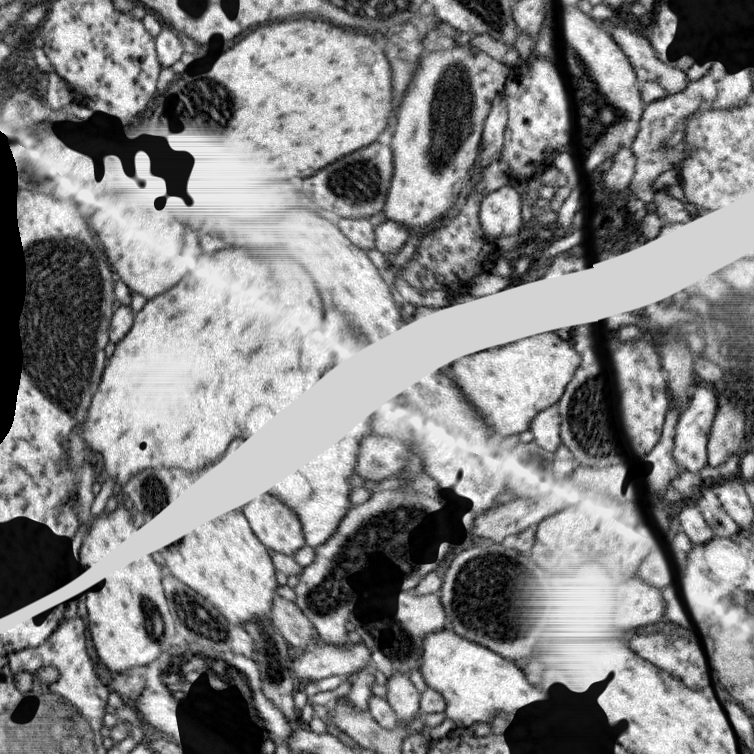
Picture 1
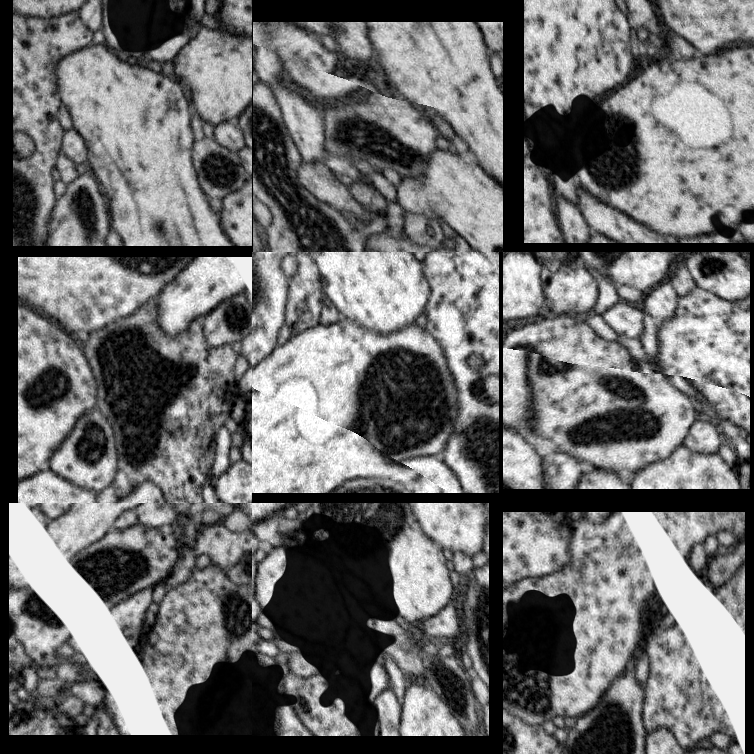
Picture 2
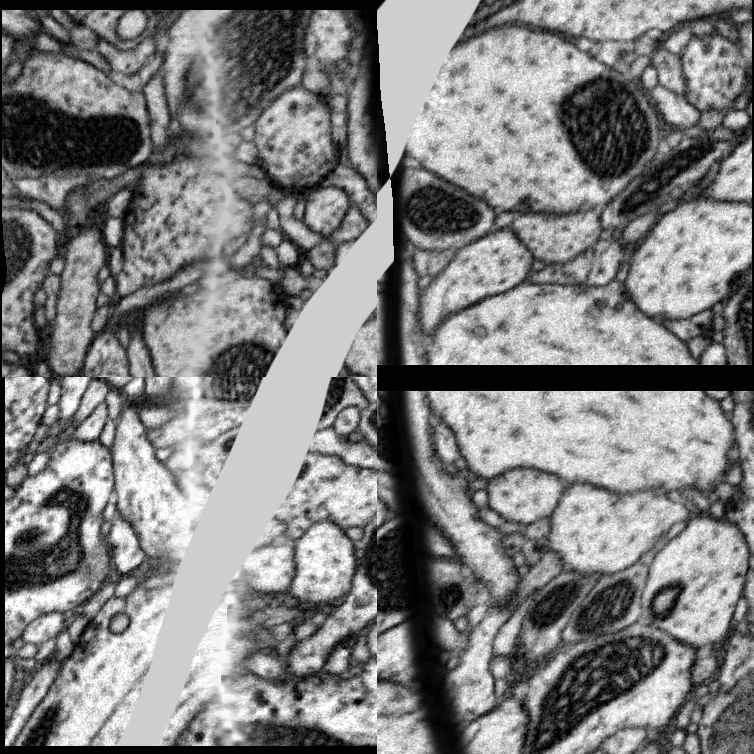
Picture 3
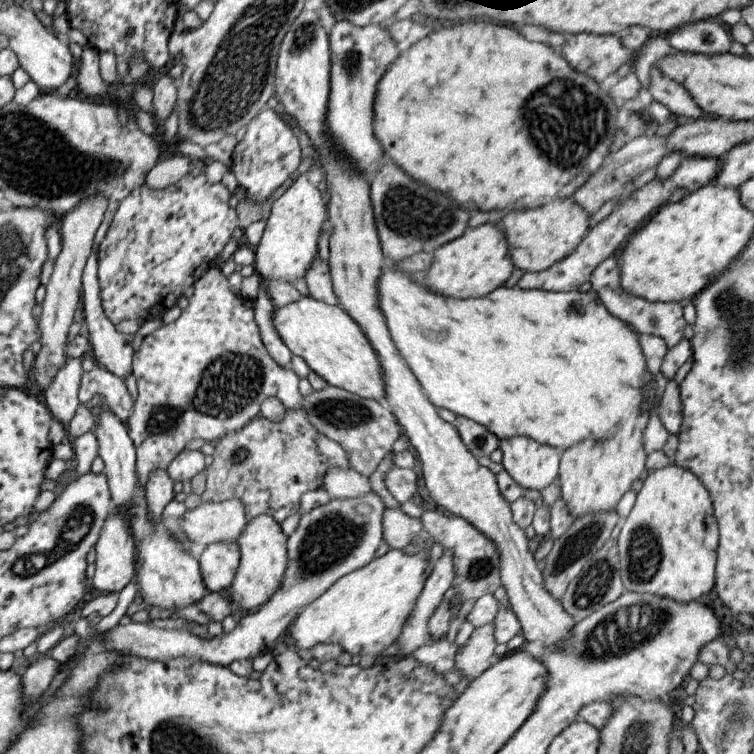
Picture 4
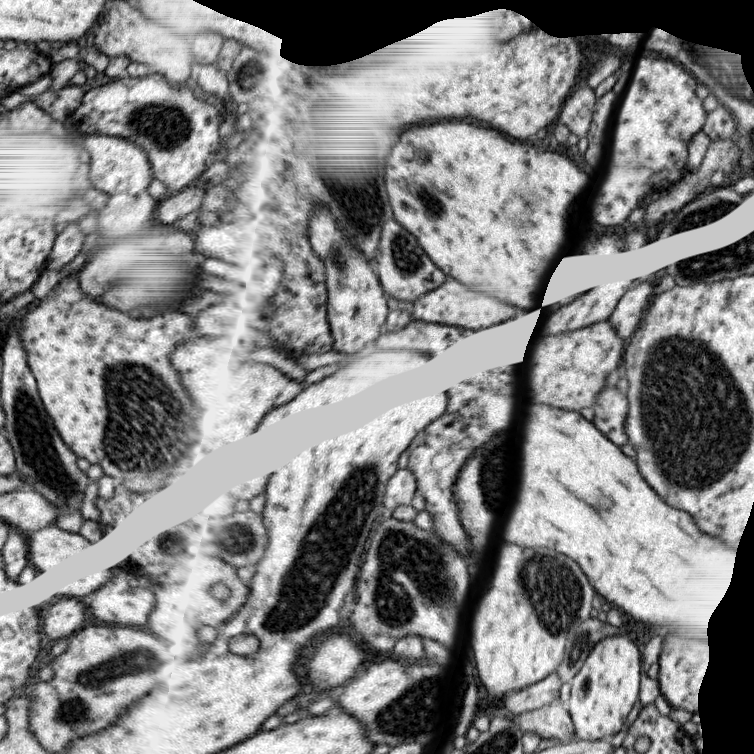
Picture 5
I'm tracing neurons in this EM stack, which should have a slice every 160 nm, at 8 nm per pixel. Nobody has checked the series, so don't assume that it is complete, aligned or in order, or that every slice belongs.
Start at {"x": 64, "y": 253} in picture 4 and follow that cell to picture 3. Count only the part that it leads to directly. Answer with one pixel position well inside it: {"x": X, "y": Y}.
{"x": 72, "y": 337}

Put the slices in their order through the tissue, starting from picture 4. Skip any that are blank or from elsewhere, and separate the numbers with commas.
4, 3, 1, 5, 2

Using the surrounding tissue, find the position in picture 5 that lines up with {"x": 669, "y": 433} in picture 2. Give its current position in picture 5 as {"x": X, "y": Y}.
{"x": 33, "y": 732}

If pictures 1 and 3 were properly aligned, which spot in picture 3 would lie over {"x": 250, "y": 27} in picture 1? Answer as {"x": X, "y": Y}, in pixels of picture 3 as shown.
{"x": 575, "y": 32}

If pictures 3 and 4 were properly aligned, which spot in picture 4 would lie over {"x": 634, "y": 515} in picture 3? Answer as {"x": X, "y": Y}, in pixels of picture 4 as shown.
{"x": 611, "y": 484}

